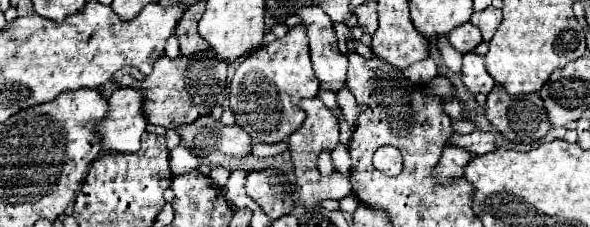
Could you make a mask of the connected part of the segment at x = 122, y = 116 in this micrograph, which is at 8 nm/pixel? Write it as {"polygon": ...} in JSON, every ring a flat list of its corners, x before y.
{"polygon":[[118,88,108,98,108,114,96,126,102,152,132,154,140,148,140,136,146,130,142,114,142,92,134,88]]}

